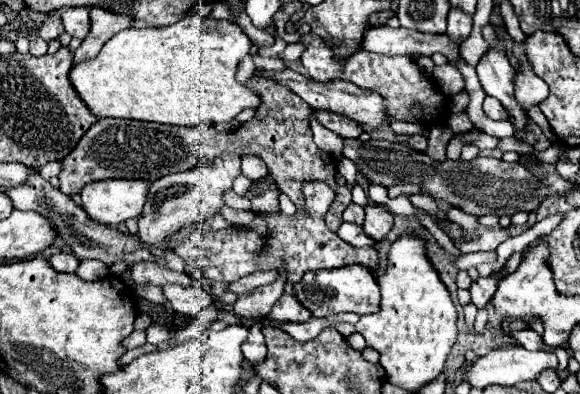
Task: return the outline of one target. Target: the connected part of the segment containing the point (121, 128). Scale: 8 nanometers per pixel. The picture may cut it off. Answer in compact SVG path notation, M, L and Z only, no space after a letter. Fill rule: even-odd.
M250 78L246 86L248 90L258 92L260 106L258 110L254 110L256 114L250 122L242 124L232 132L216 132L212 126L206 124L180 128L138 120L100 118L80 138L76 148L62 160L62 172L58 174L60 192L74 196L84 188L84 184L108 178L138 178L154 182L166 174L190 170L196 164L200 164L200 160L212 160L224 152L238 156L256 154L268 164L272 180L276 182L280 192L290 196L298 210L304 210L302 196L304 180L324 180L336 192L336 198L326 214L328 228L336 232L342 224L342 212L352 202L352 198L350 188L336 184L336 162L312 140L312 132L308 126L312 108L308 108L308 104L300 100L300 96L272 80Z

